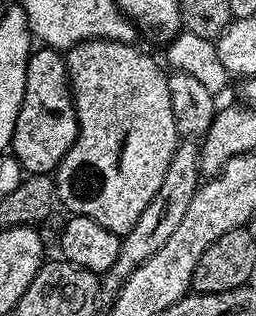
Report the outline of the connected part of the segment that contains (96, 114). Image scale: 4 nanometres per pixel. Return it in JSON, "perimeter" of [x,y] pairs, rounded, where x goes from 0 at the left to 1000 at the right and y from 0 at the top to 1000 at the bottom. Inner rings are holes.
{"perimeter":[[[320,127],[309,139],[289,139],[277,152],[258,155],[254,187],[262,256],[277,263],[277,320],[293,329],[293,370],[309,389],[309,421],[211,538],[215,617],[227,642],[250,646],[266,658],[266,674],[363,690],[363,703],[383,703],[387,712],[410,715],[410,728],[477,753],[496,744],[504,728],[520,728],[520,715],[535,715],[535,690],[551,690],[551,677],[566,677],[566,652],[582,652],[582,639],[613,614],[613,598],[629,592],[629,573],[645,563],[645,538],[660,538],[660,513],[684,484],[684,462],[707,443],[691,399],[676,386],[676,323],[660,323],[656,231],[637,228],[641,206],[633,199],[621,206],[582,168],[555,165],[543,146],[492,139],[469,127]]]}

